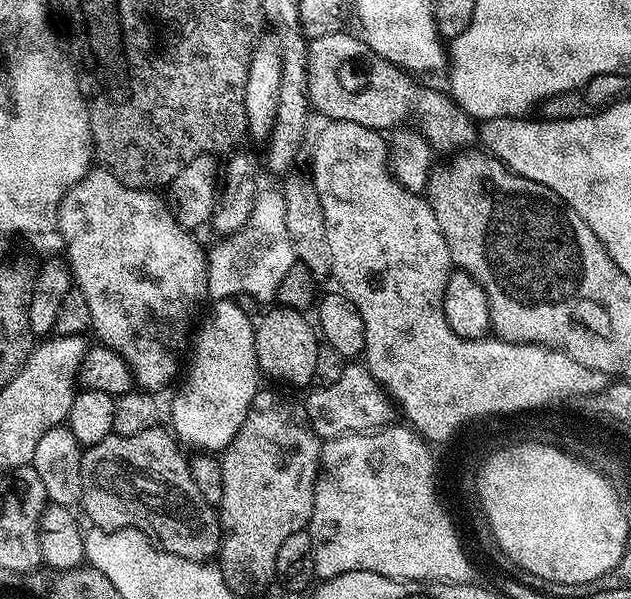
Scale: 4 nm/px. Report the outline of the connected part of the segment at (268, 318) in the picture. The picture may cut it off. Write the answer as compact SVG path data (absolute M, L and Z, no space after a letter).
M275 306L256 323L252 351L258 361L260 371L267 375L293 384L305 384L314 379L317 366L317 352L321 345L314 325L298 310Z

